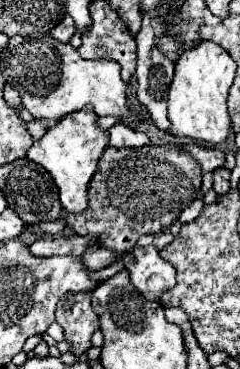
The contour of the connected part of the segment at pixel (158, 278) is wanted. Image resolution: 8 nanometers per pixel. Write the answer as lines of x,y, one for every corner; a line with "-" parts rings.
136,247
124,255
120,263
124,263
130,281
148,301
156,301
176,283
176,269
170,261
162,259
154,247

